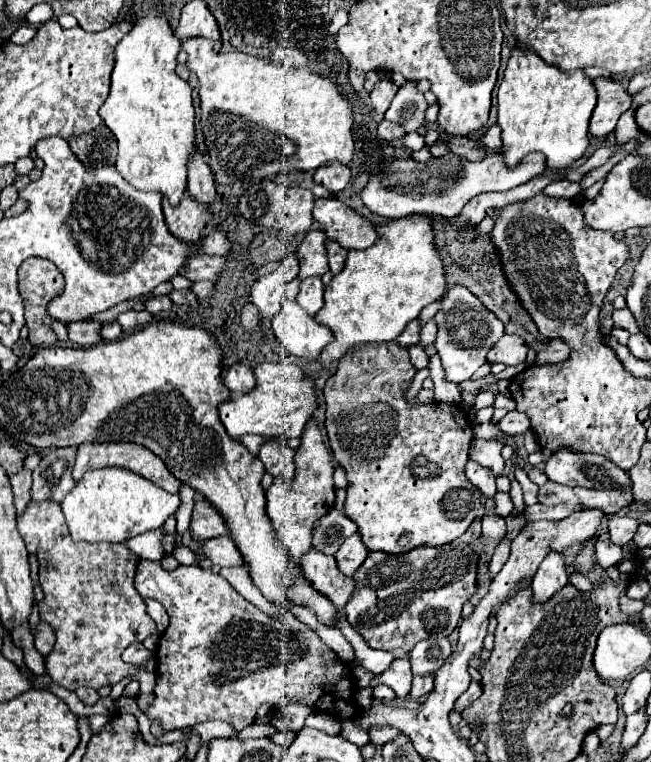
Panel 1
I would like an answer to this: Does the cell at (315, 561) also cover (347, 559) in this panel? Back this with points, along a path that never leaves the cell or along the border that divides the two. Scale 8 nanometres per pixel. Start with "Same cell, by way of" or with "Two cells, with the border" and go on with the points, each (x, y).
Two cells, with the border (334, 556), (340, 573), (342, 573), (342, 575), (352, 576)

